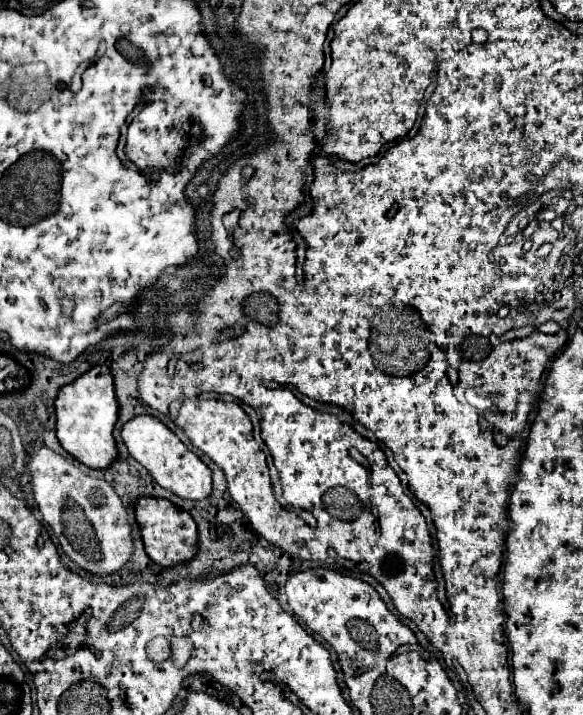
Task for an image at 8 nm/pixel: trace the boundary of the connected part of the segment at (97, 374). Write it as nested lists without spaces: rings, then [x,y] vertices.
[[[93,366],[71,384],[57,392],[57,438],[61,446],[89,468],[107,468],[117,458],[113,426],[117,422],[117,398],[113,392],[113,376],[107,366]]]

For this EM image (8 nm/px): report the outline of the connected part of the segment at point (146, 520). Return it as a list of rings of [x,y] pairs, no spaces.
[[[141,496],[135,504],[135,520],[145,544],[145,552],[149,558],[159,566],[175,566],[179,562],[185,562],[195,556],[197,552],[197,524],[193,518],[171,504],[165,498],[153,498],[153,496]]]

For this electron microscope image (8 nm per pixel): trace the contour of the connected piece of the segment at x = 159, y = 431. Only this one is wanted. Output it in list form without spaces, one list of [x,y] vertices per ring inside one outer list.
[[[135,416],[121,428],[121,438],[129,454],[149,470],[159,486],[187,500],[207,498],[211,492],[211,470],[155,416]]]

